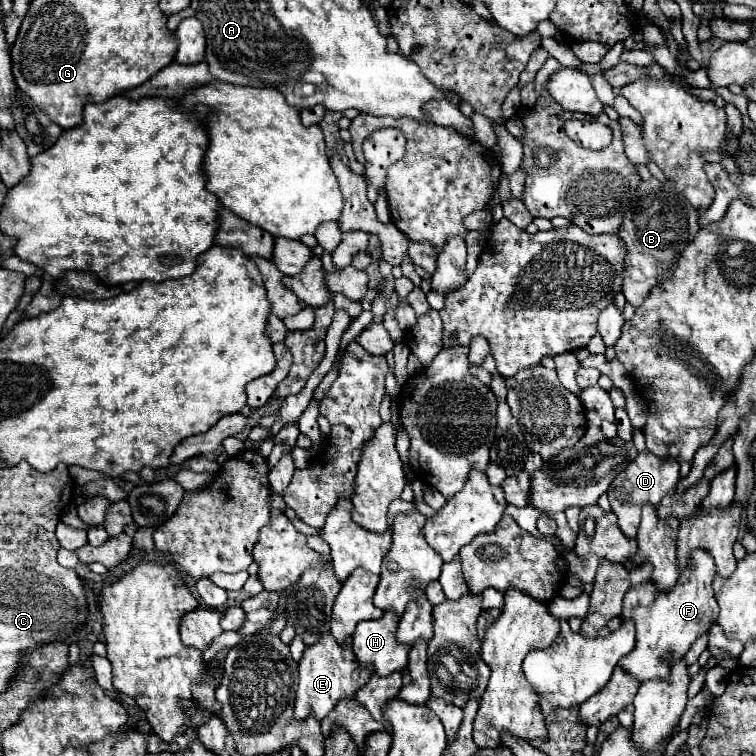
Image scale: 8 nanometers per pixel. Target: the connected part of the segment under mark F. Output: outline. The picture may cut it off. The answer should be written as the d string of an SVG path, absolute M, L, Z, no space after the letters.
M698 548L690 554L688 566L682 570L676 586L670 590L658 590L652 580L644 584L636 584L626 592L622 618L632 618L636 622L636 646L626 658L622 658L620 666L636 676L640 682L650 678L666 678L670 674L668 664L660 660L660 656L668 650L674 652L674 658L680 658L688 652L696 638L700 638L706 630L710 630L712 622L718 616L718 604L712 592L712 580L716 576L714 558L710 552Z

